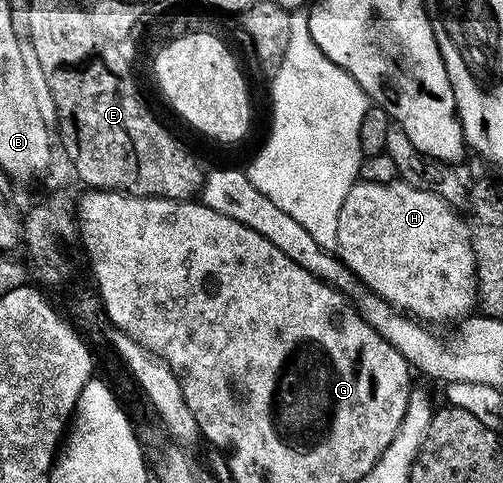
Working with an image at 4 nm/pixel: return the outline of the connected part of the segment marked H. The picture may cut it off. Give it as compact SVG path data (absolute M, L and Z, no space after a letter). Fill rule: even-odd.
M361 180L354 183L354 187L348 192L344 204L340 208L340 228L338 229L338 249L336 254L342 259L344 264L351 269L351 272L358 277L369 291L375 292L379 297L385 298L391 303L395 311L405 312L418 320L428 320L426 318L454 318L461 320L475 309L478 302L478 265L474 259L474 245L470 243L470 228L465 217L462 218L457 209L445 202L440 196L432 192L424 192L420 188L410 186L401 180L389 182L388 184L372 184Z

